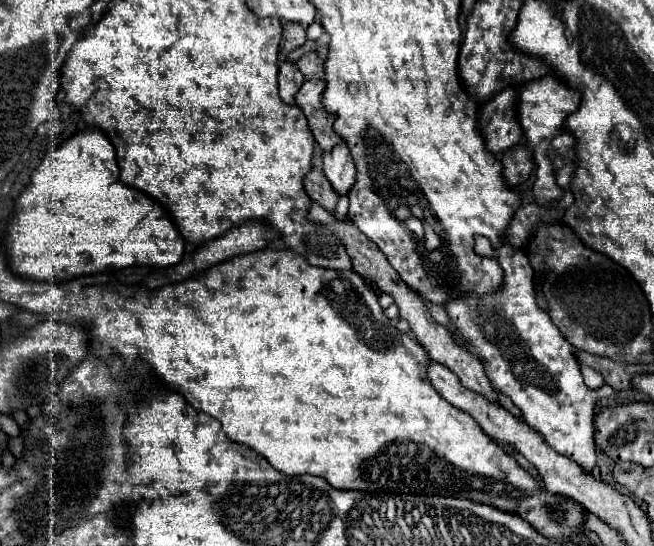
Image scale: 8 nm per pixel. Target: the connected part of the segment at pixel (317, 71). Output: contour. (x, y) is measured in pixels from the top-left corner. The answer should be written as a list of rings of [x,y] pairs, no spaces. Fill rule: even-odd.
[[[309,53],[303,59],[299,59],[299,71],[305,75],[305,79],[323,79],[323,59],[319,59],[317,53]]]

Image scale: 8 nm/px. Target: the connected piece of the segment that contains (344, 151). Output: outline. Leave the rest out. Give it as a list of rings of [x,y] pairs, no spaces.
[[[337,145],[323,153],[323,173],[337,193],[347,193],[355,183],[355,163],[347,145]]]

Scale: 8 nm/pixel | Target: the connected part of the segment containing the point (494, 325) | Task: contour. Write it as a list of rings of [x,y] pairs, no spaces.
[[[477,237],[475,251],[479,255],[497,257],[503,267],[505,281],[503,291],[493,297],[489,295],[475,301],[457,299],[447,305],[447,313],[465,341],[463,347],[485,361],[485,373],[493,387],[511,397],[511,401],[521,409],[525,421],[537,429],[557,453],[591,471],[595,465],[593,405],[601,397],[615,397],[617,391],[607,383],[599,389],[589,389],[583,383],[571,343],[551,323],[551,317],[535,303],[535,271],[523,249],[515,249],[511,245],[493,249],[487,239]]]

